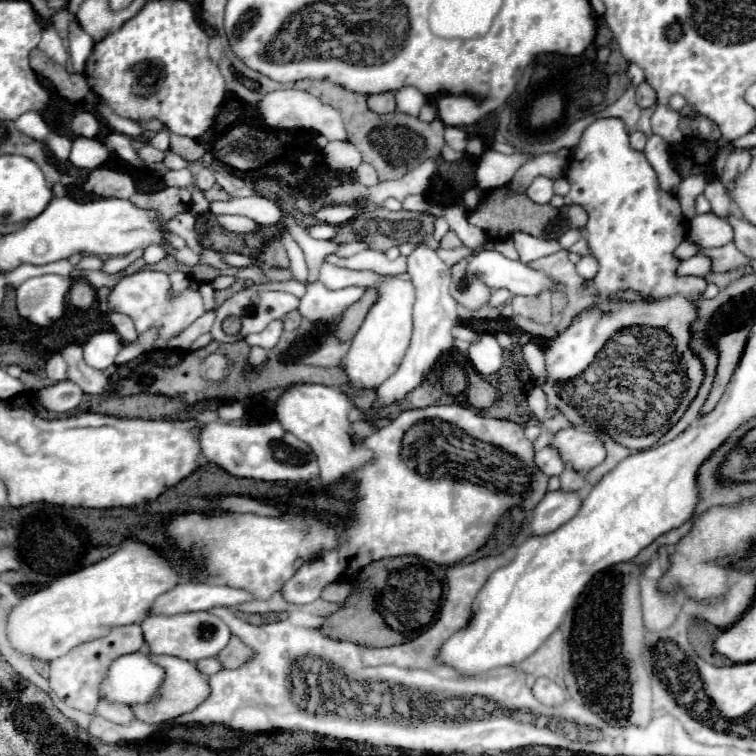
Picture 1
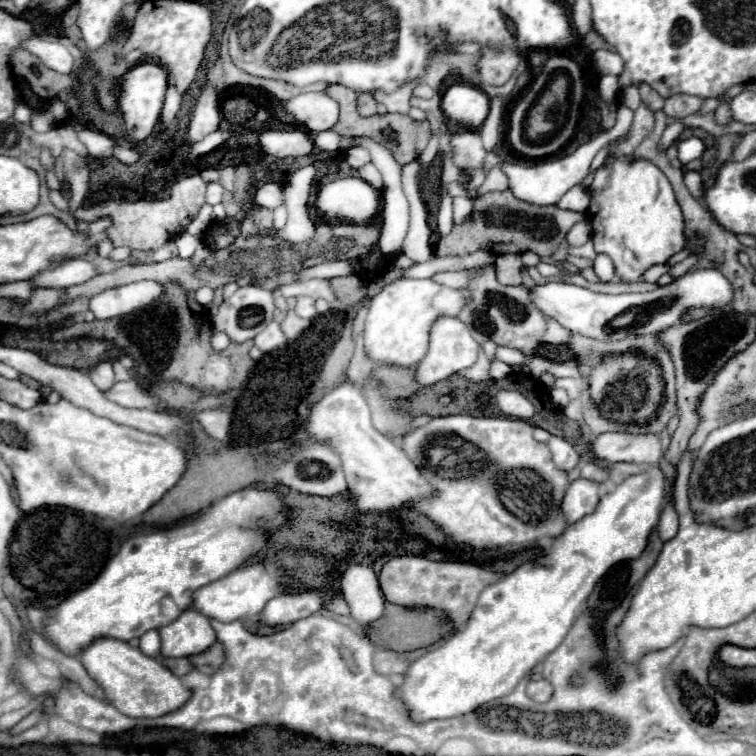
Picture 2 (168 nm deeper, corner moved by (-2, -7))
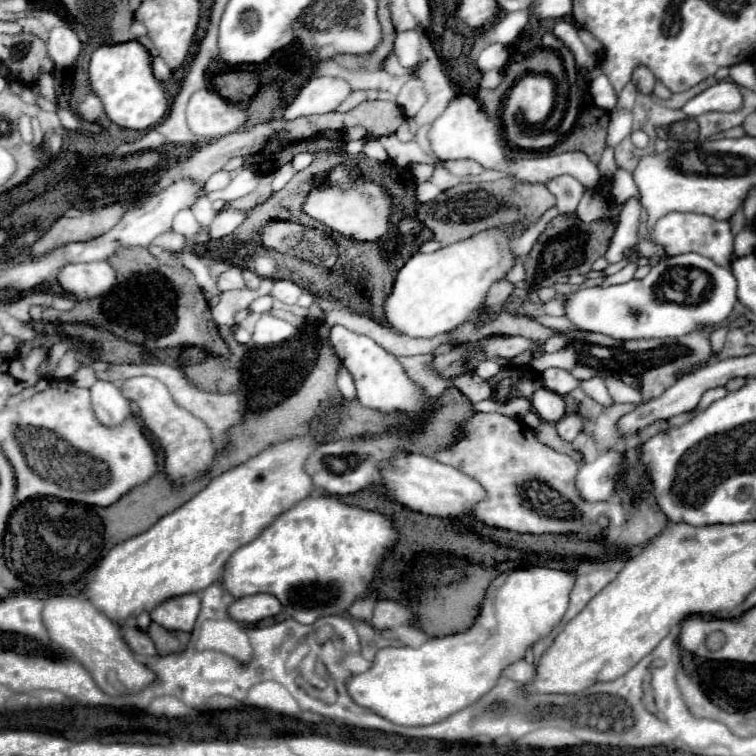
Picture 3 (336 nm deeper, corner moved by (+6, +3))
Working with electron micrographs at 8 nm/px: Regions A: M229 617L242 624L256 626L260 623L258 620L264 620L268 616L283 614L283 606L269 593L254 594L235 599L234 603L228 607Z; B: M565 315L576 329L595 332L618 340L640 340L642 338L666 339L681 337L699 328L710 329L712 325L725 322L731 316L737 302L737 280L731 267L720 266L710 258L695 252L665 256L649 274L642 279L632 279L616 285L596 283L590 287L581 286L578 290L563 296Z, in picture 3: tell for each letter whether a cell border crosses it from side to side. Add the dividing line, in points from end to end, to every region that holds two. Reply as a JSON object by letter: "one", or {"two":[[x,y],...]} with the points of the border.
{"A":"one","B":"one"}

